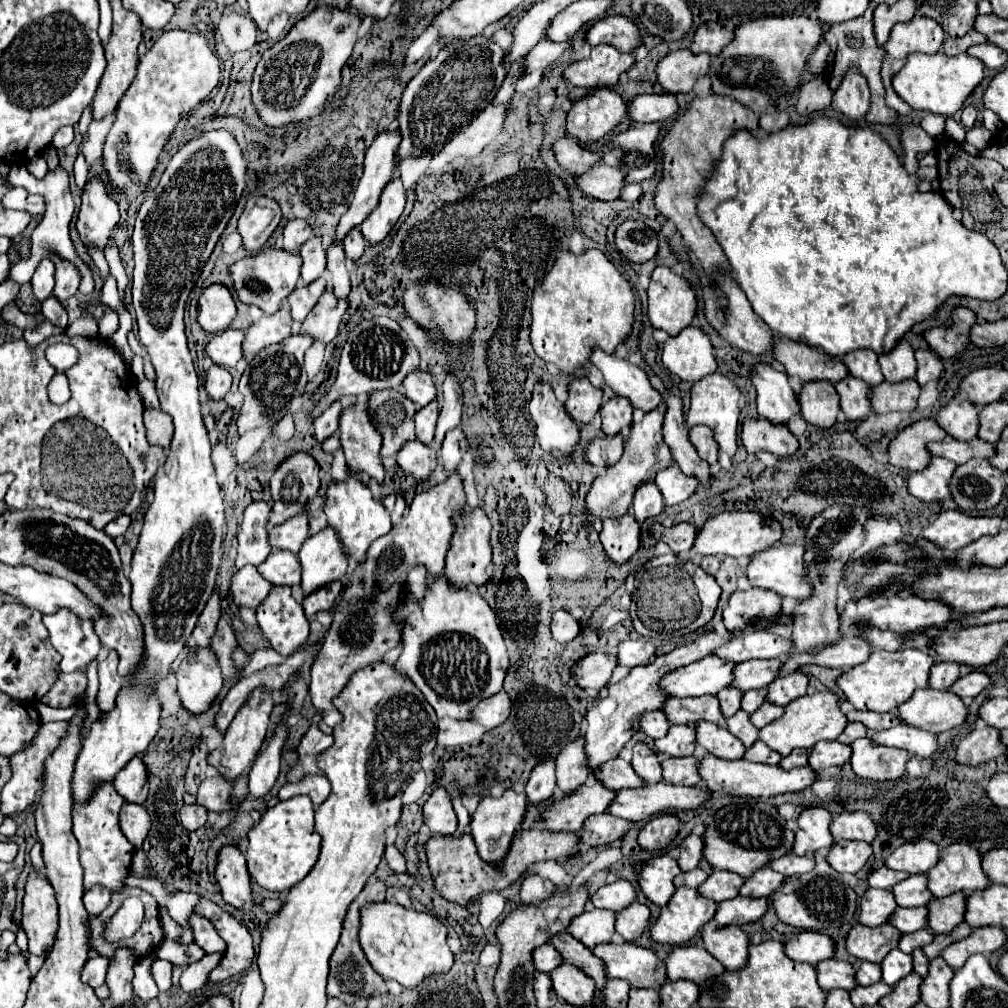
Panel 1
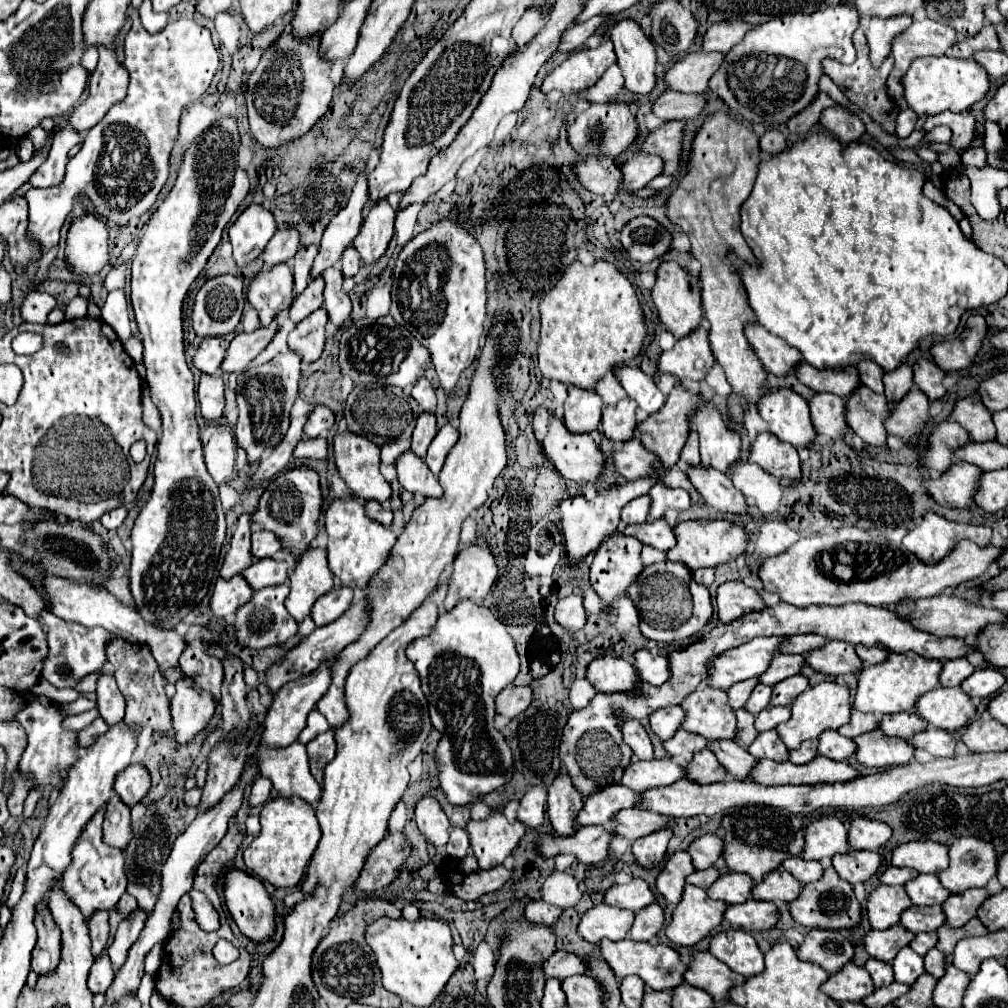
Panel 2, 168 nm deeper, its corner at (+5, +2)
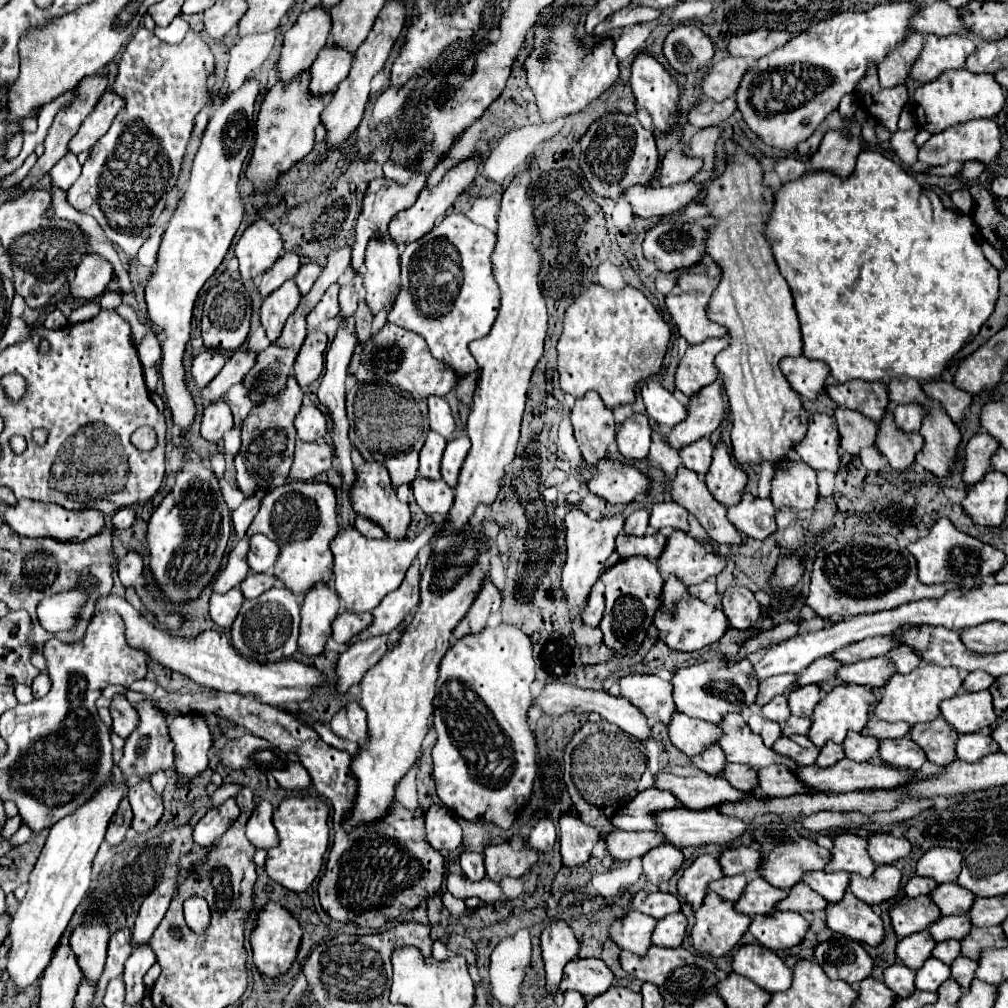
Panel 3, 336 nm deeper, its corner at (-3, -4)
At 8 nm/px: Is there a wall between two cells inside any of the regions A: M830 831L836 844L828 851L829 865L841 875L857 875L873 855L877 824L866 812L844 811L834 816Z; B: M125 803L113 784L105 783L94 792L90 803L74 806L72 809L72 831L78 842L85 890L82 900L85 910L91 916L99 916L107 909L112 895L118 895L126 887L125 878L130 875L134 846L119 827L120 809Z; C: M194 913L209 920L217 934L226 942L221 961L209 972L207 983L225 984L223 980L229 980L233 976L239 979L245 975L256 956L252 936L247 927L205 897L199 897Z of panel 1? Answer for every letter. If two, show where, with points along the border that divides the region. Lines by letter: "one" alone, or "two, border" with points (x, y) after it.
A: two, border (836, 842), (859, 840), (868, 842), (871, 845)
B: two, border (85, 891), (94, 886), (102, 886), (112, 894)
C: one

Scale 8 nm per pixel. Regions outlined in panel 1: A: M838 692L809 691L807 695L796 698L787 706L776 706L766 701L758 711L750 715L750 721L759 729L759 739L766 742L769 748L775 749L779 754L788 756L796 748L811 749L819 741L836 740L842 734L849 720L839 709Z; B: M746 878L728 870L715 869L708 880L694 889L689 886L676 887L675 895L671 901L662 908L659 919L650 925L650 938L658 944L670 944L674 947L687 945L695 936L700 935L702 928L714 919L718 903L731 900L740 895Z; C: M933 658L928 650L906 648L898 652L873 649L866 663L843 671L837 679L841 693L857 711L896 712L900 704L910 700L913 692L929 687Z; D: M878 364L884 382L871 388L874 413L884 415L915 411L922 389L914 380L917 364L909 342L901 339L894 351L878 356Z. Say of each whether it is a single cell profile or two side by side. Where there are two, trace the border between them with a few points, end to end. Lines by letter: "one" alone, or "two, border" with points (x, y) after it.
A: two, border (784, 707), (783, 713), (779, 717), (759, 729)
B: two, border (695, 889), (705, 897), (718, 902)
C: one
D: two, border (913, 379), (907, 378), (895, 383), (884, 381)

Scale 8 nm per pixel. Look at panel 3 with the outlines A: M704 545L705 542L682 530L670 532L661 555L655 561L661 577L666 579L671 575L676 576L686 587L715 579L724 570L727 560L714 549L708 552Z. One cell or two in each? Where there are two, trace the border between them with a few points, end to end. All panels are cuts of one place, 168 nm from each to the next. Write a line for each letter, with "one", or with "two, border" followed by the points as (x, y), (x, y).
A: one

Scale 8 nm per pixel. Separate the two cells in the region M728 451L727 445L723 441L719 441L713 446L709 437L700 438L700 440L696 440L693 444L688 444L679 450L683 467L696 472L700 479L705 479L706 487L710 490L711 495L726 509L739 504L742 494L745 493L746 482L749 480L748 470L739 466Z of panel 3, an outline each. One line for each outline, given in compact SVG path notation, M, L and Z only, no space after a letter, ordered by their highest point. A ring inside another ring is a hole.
M709 437L700 438L693 444L688 444L679 450L683 467L696 472L700 479L705 479L713 460L713 446Z
M723 441L717 442L713 450L712 465L705 477L706 487L711 495L726 509L739 504L749 480L748 470L739 466L728 451Z

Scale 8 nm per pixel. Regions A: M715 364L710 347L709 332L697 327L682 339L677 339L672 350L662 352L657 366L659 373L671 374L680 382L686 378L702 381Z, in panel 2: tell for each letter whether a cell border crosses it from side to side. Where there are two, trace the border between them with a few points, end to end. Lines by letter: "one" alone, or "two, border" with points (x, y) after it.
A: one

